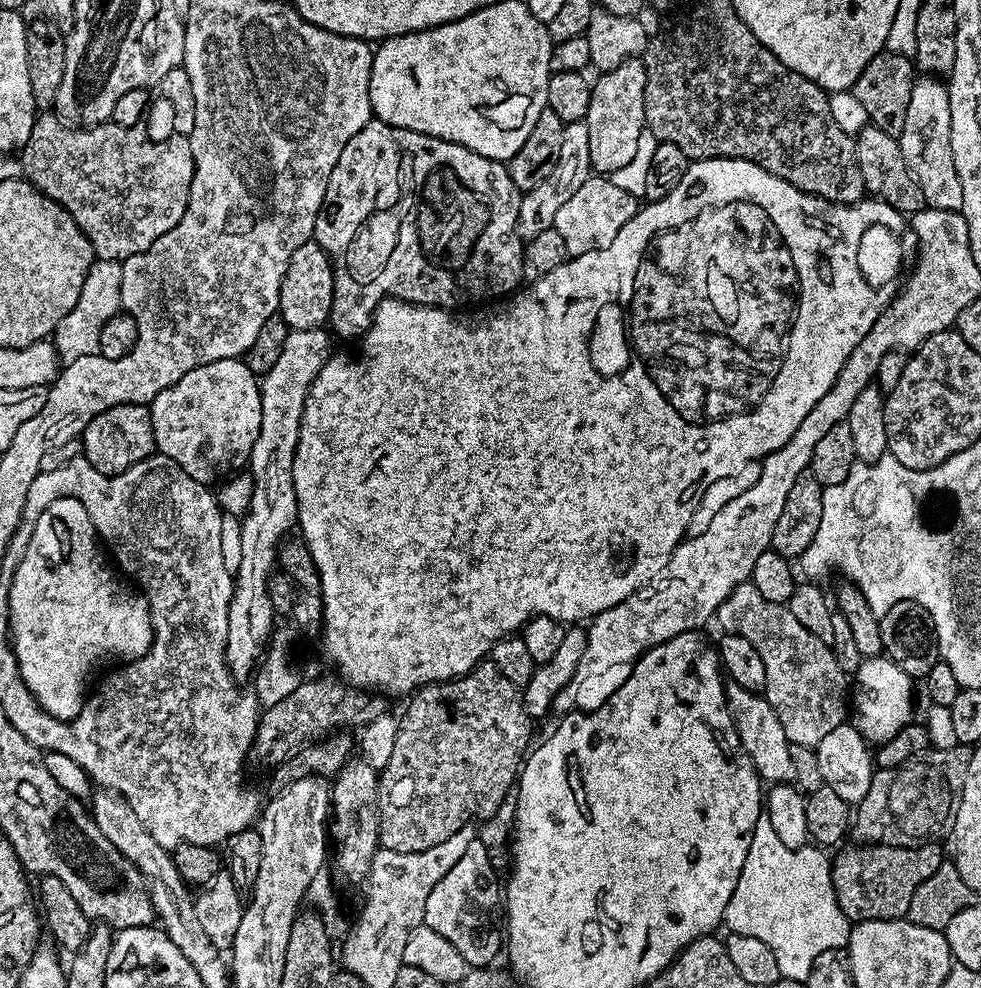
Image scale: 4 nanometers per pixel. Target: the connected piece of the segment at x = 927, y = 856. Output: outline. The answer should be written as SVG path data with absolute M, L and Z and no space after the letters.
M887 842L857 843L855 847L841 847L832 860L832 885L838 906L849 922L907 917L915 890L946 860L945 854L940 853L941 845L936 842L919 844L917 848L899 848Z

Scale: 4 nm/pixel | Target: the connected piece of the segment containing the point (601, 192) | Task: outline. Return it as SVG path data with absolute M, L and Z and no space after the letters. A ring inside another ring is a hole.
M593 174L576 193L558 210L558 218L554 218L554 228L566 241L569 257L590 254L594 250L602 250L618 238L618 230L634 218L638 211L637 197L630 195L622 186L614 186L607 175Z

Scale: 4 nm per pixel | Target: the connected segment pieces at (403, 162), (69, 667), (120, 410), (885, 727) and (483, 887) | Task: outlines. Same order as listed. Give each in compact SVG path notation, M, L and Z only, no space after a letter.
M375 118L369 120L366 126L362 126L362 130L358 130L358 134L354 134L354 138L350 138L350 142L346 142L346 150L342 150L342 158L338 158L338 166L334 166L330 174L330 182L326 186L326 198L323 206L320 207L320 213L312 231L316 243L322 246L322 250L332 262L334 290L327 322L331 335L336 338L341 336L344 340L353 339L352 341L363 336L372 324L372 315L376 312L376 307L391 296L411 304L428 304L431 308L464 310L469 306L496 302L515 293L524 280L522 274L524 244L516 233L521 195L520 189L514 186L507 167L499 160L491 160L466 146L449 140L434 138L414 130L395 128Z
M58 498L42 510L34 534L30 534L30 546L26 546L26 554L10 586L8 622L18 670L22 670L22 678L37 702L59 720L72 720L83 713L93 683L92 675L99 668L123 666L142 658L152 649L152 615L148 600L135 587L125 583L115 567L107 568L103 555L86 506L74 498Z
M119 404L102 410L102 414L95 416L84 427L82 439L82 455L90 462L90 466L107 476L116 476L134 466L134 462L142 462L156 452L151 407L148 404Z
M885 656L865 657L854 674L850 723L872 746L879 746L894 738L905 725L913 721L913 679L896 663Z
M483 839L471 840L466 846L462 858L455 866L446 870L446 875L434 886L430 898L426 898L426 914L423 925L430 927L462 954L468 966L486 968L495 965L496 955L502 952L502 880L496 877L496 868L492 865L492 856L482 842Z

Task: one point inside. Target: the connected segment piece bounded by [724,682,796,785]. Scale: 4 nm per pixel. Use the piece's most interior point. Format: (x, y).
(758, 728)

